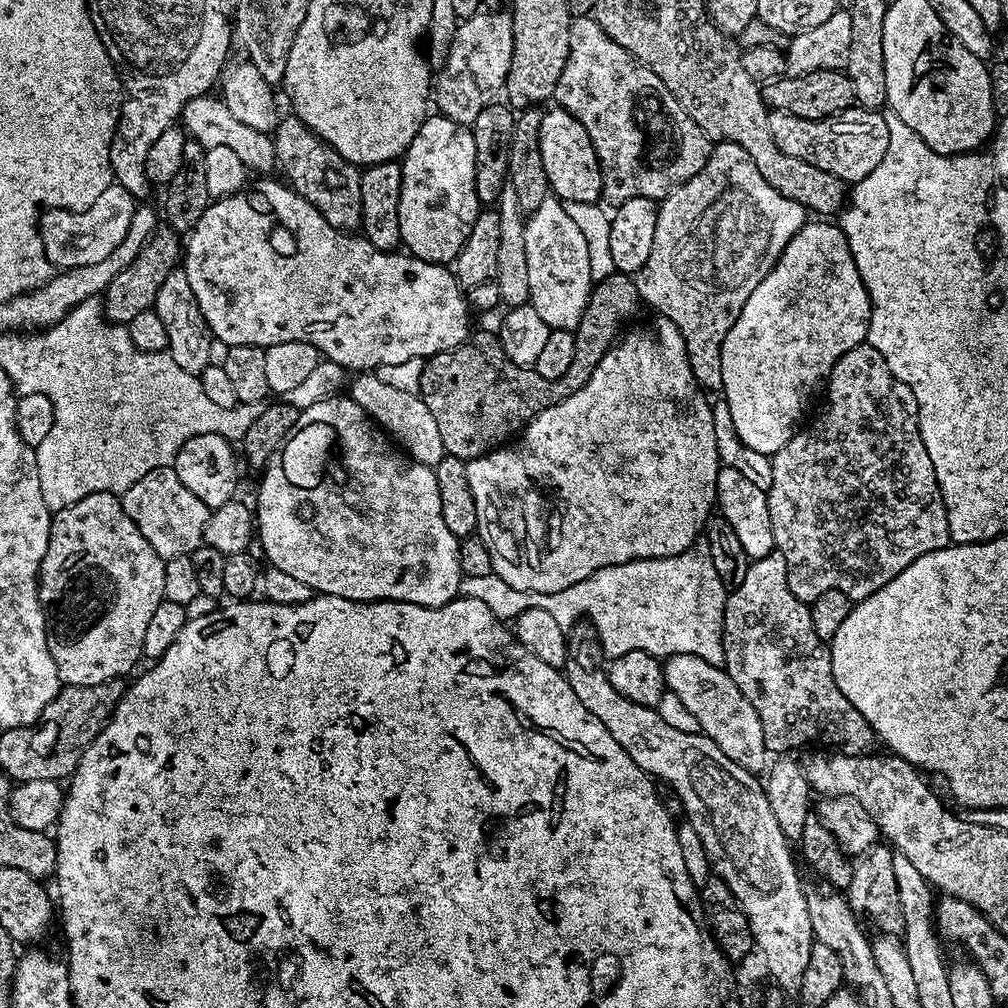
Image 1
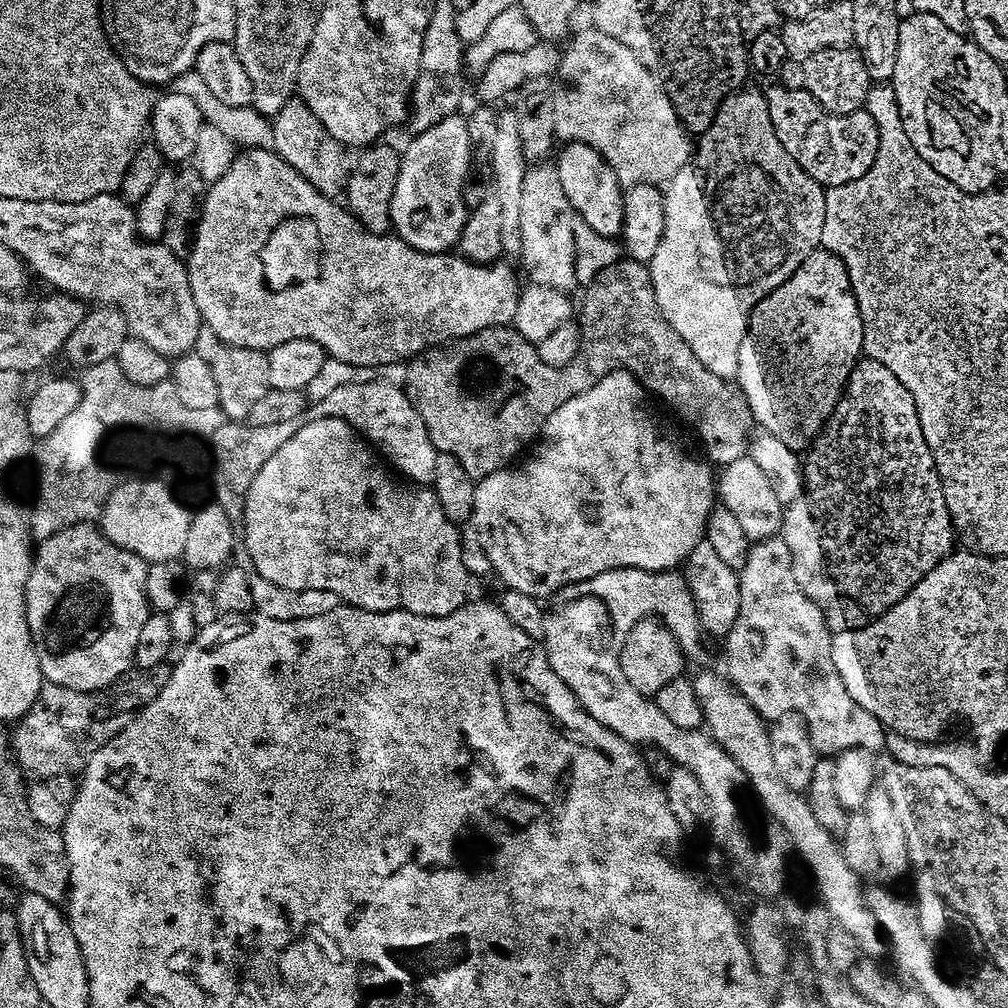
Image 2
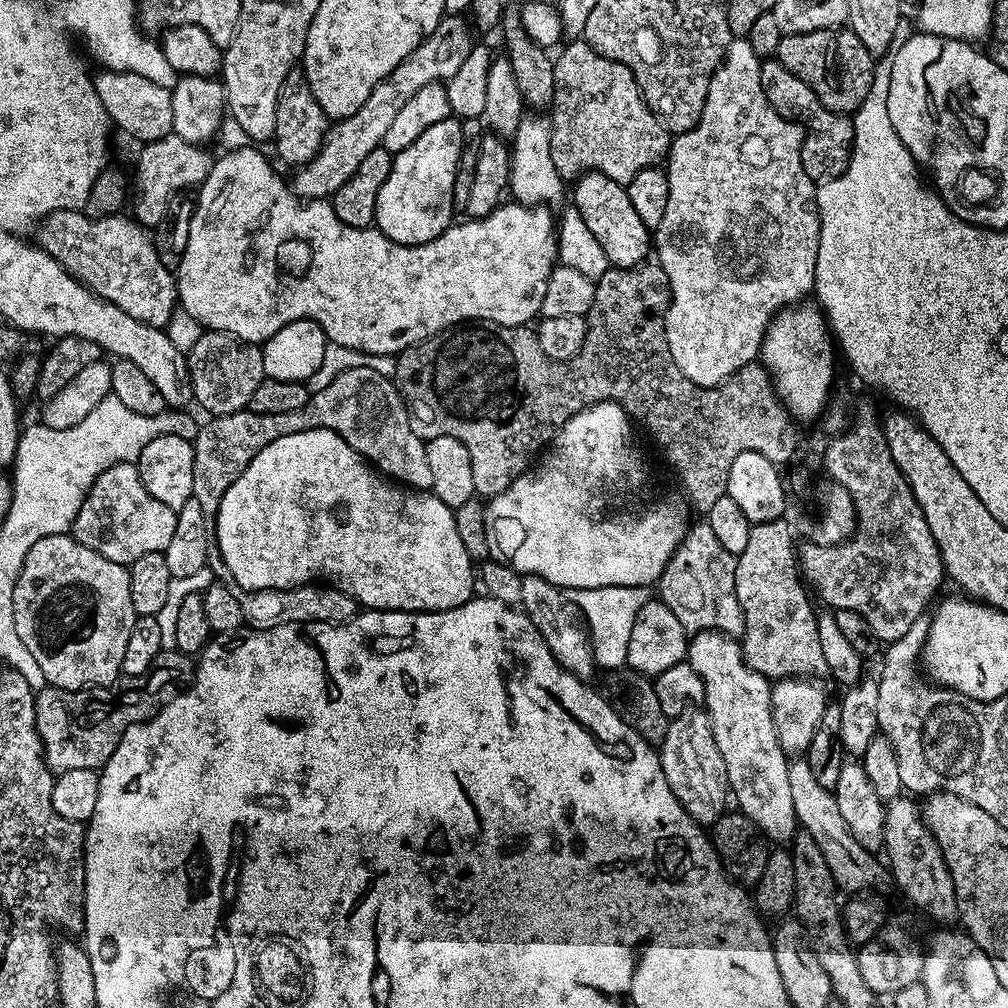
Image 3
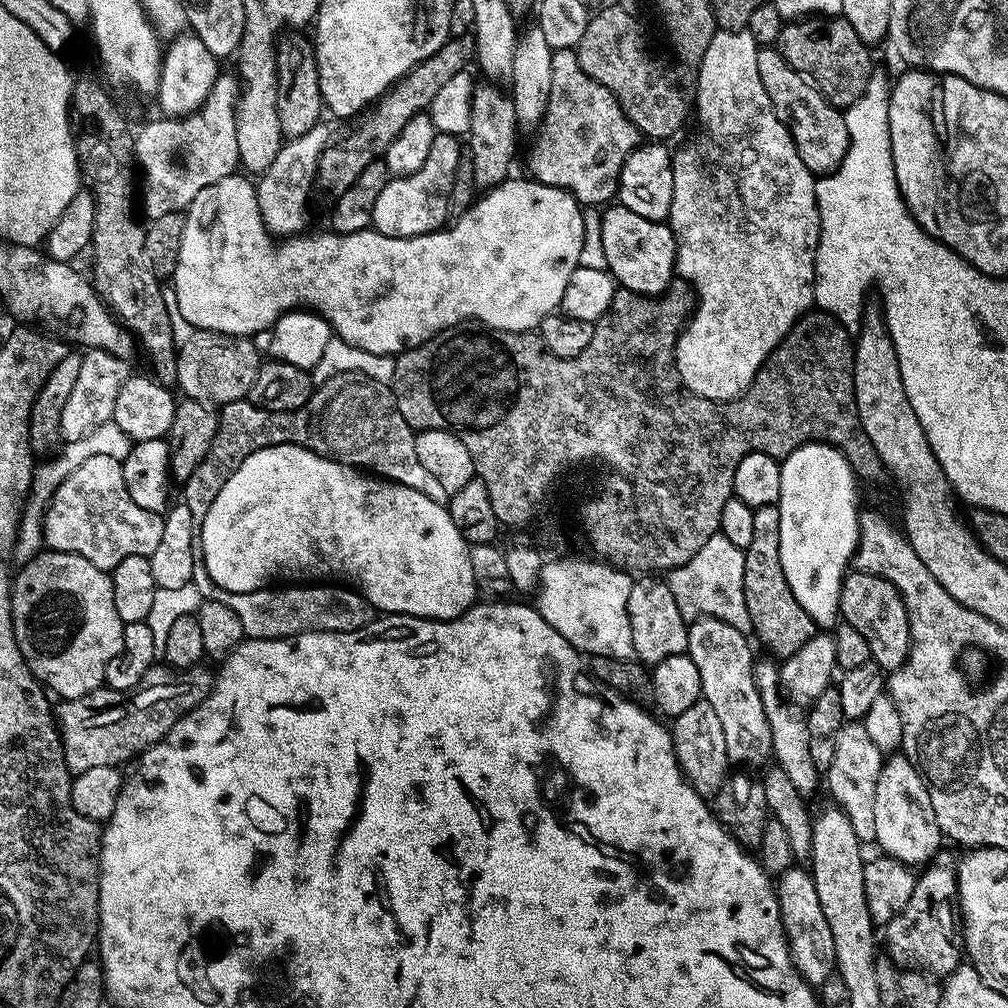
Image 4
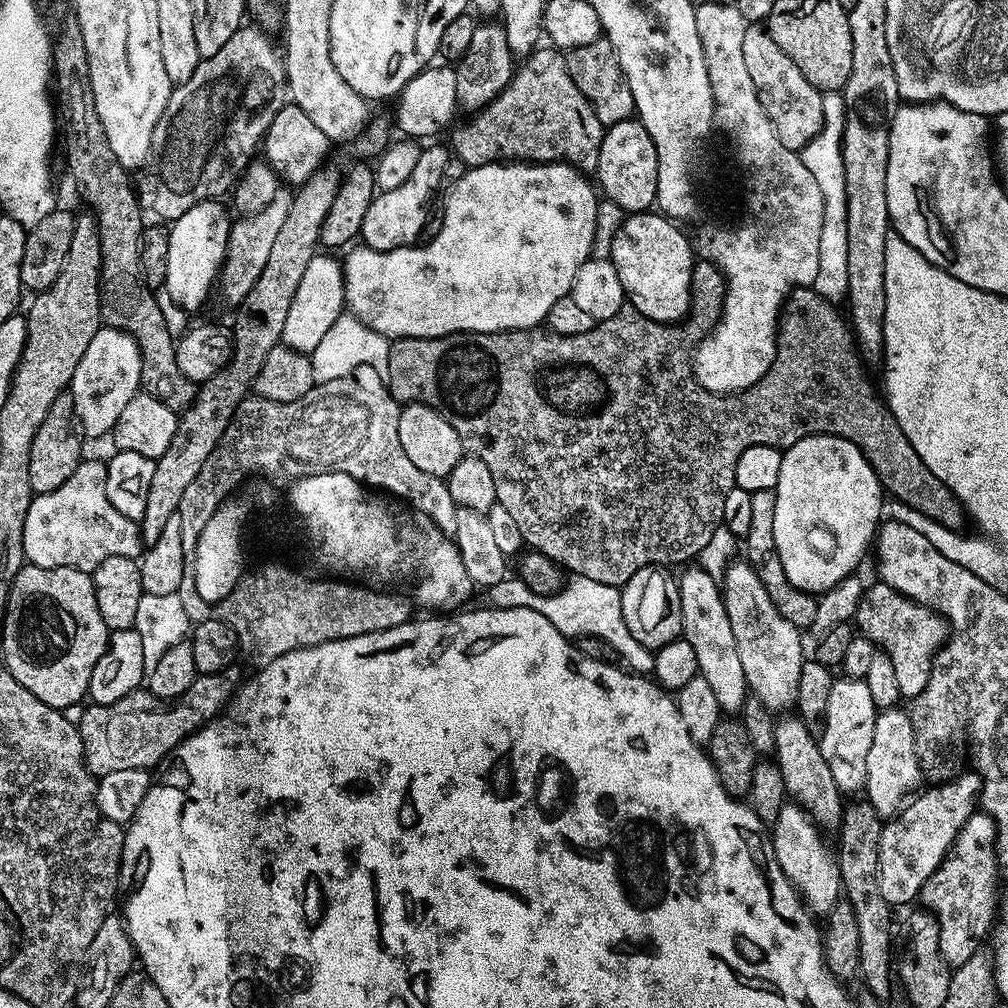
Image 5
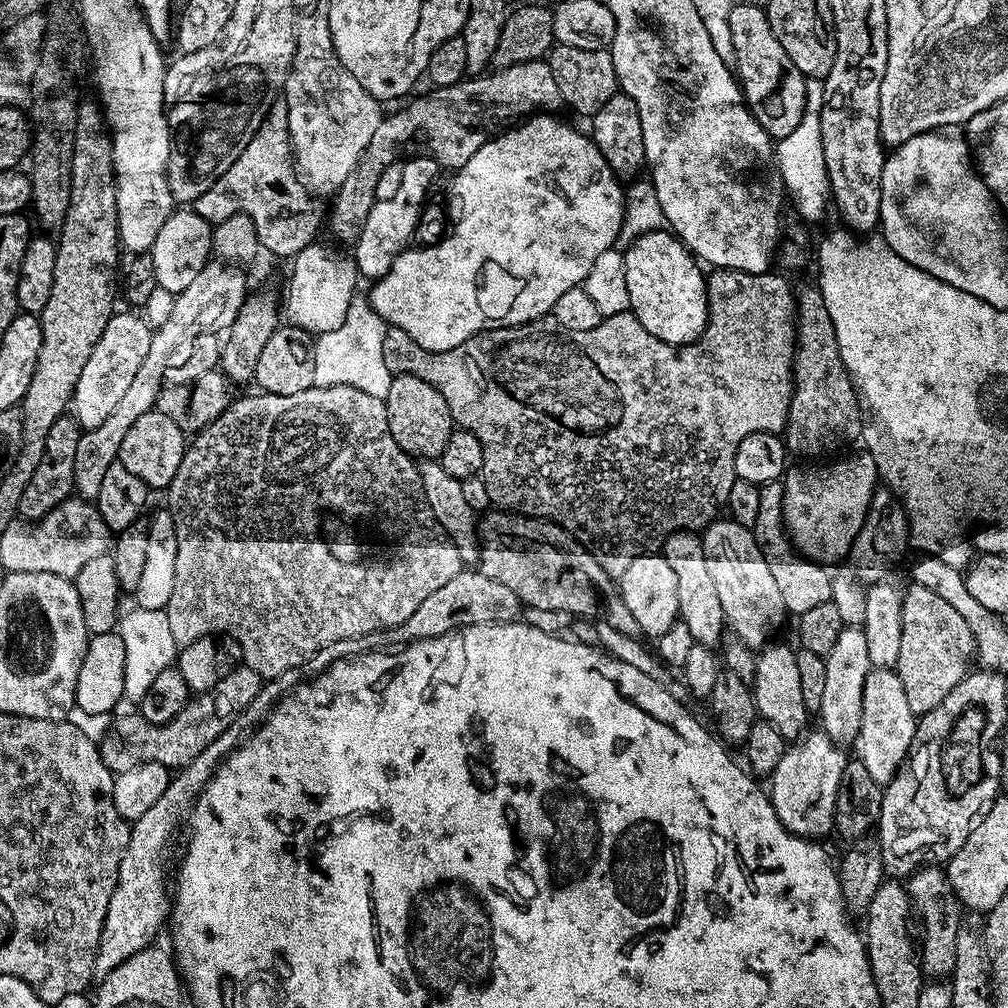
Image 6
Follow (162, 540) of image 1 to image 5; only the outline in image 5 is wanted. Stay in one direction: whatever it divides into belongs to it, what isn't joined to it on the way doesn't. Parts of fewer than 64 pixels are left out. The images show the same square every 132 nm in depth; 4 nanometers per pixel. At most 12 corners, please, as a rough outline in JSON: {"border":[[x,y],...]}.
{"border":[[81,459],[22,526],[27,563],[91,574],[139,557],[140,526]]}

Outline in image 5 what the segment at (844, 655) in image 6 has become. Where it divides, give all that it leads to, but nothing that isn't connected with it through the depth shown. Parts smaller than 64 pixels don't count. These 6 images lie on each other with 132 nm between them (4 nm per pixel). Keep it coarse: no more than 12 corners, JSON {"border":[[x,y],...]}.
{"border":[[833,679],[822,758],[860,792],[878,709],[864,679]]}

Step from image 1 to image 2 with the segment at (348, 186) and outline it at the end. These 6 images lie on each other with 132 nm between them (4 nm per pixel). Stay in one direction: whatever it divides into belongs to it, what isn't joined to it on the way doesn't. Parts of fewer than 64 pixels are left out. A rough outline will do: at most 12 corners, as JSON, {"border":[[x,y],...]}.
{"border":[[304,100],[270,121],[272,151],[324,196],[348,184],[350,156]]}

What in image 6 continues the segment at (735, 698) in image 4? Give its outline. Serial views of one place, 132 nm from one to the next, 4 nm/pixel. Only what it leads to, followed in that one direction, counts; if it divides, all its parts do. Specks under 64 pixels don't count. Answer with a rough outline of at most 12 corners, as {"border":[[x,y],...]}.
{"border":[[676,532],[662,555],[678,581],[679,619],[712,650],[726,635],[704,541]]}

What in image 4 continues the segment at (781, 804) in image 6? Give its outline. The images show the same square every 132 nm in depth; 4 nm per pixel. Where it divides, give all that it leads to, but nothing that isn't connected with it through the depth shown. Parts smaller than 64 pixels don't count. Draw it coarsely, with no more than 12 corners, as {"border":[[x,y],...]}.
{"border":[[811,871],[775,881],[798,974],[819,986],[834,974],[834,934]]}

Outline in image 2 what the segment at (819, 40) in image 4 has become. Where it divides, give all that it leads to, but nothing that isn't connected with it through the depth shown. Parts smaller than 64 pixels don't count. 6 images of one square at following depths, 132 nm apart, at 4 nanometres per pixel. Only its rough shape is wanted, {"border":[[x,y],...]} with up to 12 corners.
{"border":[[848,48],[789,58],[778,80],[830,116],[861,111],[866,66]]}

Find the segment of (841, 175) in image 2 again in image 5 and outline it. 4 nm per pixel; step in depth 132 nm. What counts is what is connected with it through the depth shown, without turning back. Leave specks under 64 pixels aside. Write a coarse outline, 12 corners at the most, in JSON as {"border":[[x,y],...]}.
{"border":[[767,27],[742,55],[778,138],[801,153],[823,128],[820,89]]}

